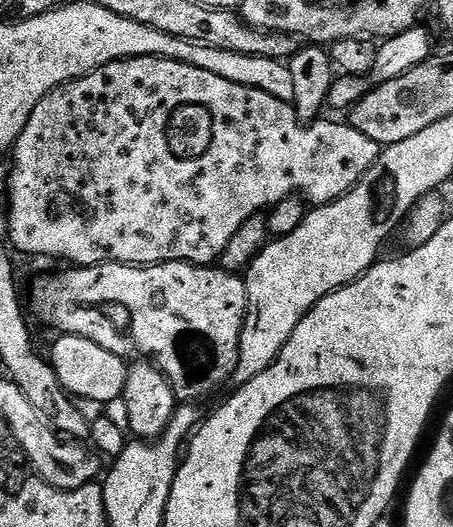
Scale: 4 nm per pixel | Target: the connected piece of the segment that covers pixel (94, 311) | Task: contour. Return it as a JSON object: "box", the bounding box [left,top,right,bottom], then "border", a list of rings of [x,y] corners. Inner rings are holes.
{"box":[32,263,248,405],"border":[[[99,263],[93,267],[64,269],[61,275],[44,275],[32,287],[32,307],[44,323],[57,327],[65,335],[86,337],[102,349],[116,351],[116,327],[99,311],[103,303],[117,303],[128,310],[132,322],[132,343],[159,367],[168,379],[177,400],[192,405],[195,399],[212,395],[231,380],[238,353],[244,318],[248,315],[246,285],[239,274],[195,263],[157,263],[155,267],[137,267],[131,263]]]}

